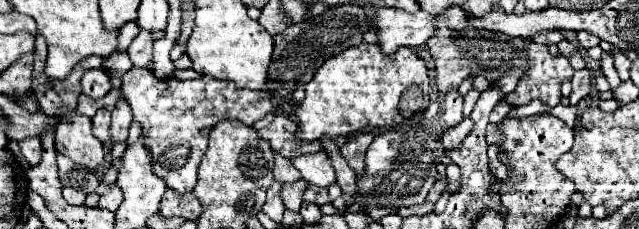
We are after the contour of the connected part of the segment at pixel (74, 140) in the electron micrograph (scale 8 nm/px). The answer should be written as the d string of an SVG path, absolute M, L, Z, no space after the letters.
M67 112L59 118L55 128L55 150L91 170L105 158L103 144L91 132L91 118L77 112Z

